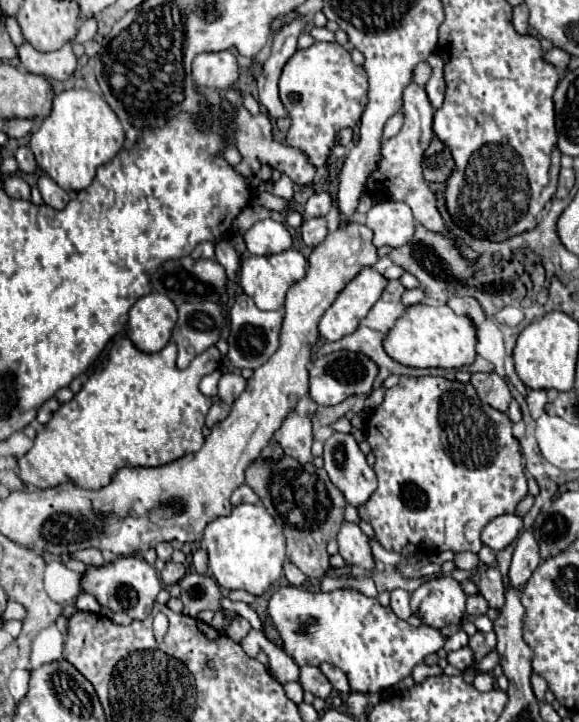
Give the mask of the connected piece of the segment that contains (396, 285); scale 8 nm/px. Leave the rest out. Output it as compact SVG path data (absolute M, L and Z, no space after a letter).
M389 280L385 292L383 292L383 300L389 300L389 302L401 302L401 296L405 294L405 286L399 282L399 280Z

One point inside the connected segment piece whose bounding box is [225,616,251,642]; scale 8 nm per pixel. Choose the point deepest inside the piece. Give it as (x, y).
(239, 626)

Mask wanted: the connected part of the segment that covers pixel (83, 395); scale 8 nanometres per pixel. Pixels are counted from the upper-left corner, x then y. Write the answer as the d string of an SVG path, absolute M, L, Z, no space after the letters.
M127 336L113 340L107 364L89 376L81 390L53 414L53 418L37 432L33 448L17 460L19 478L35 488L51 488L63 482L73 482L87 490L99 490L109 484L111 476L125 466L161 466L173 462L203 446L205 416L211 408L211 398L199 392L199 380L219 368L221 354L215 346L191 360L185 370L175 366L177 346L169 342L161 352L141 352Z

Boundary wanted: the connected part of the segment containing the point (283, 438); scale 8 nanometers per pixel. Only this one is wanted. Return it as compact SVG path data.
M291 410L281 428L273 436L285 454L297 458L299 462L311 462L311 444L313 444L313 424L309 416L301 416L297 410Z

